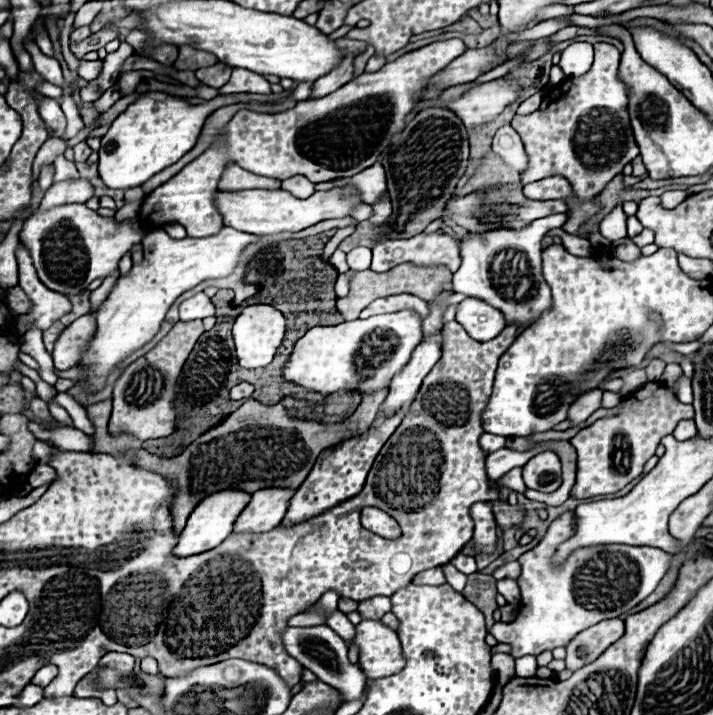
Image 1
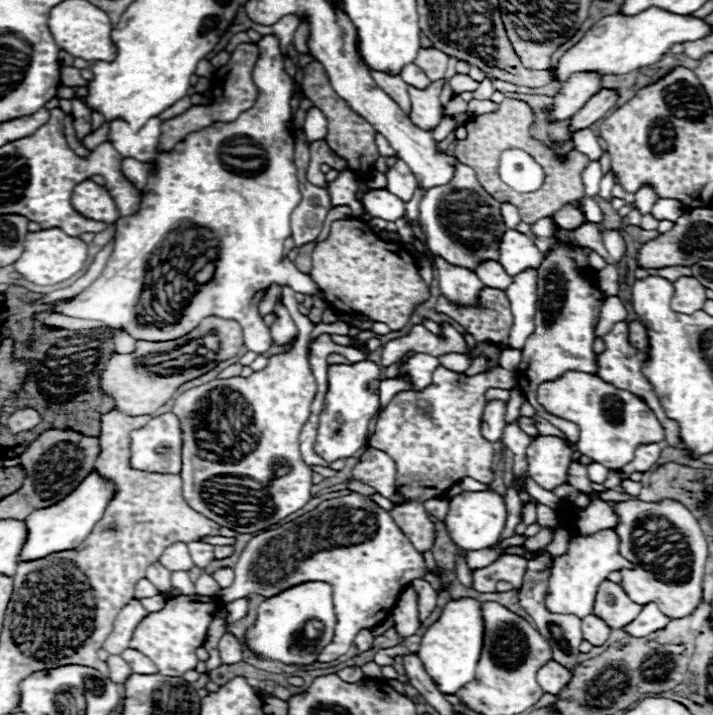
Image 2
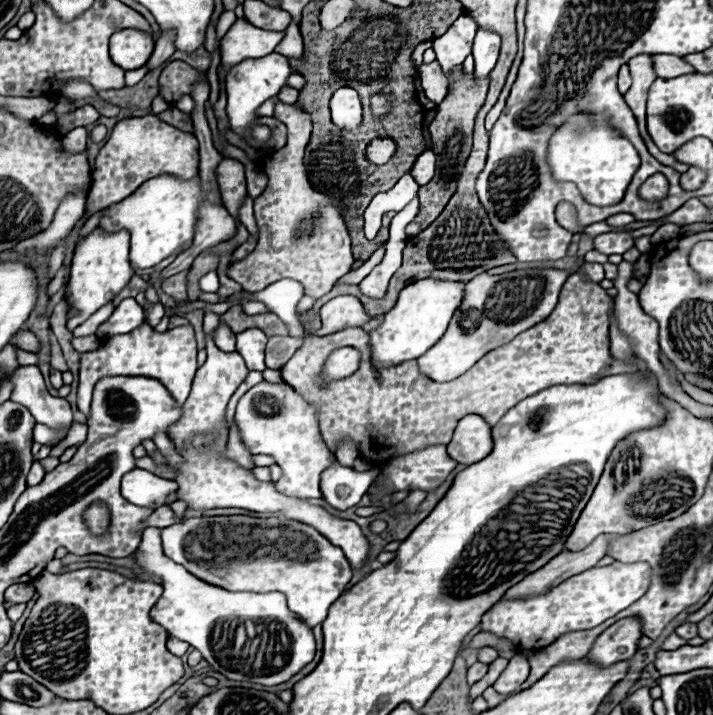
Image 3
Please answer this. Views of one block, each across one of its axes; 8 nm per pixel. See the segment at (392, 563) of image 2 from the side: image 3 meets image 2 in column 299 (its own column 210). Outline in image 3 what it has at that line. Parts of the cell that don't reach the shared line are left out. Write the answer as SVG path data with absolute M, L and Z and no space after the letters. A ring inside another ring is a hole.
M212 516L166 526L160 530L160 536L164 554L200 580L232 592L284 592L290 610L300 614L300 618L314 628L324 622L330 604L344 592L352 578L352 568L340 548L328 544L314 528L306 528L306 524L288 520Z

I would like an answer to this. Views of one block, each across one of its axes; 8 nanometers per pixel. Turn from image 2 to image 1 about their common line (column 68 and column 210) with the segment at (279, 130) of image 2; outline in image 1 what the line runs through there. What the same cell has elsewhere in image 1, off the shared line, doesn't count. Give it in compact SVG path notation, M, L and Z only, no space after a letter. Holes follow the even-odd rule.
M198 292L196 296L192 296L180 304L180 320L182 322L202 320L208 316L214 316L214 304L210 302L210 298L204 292Z

